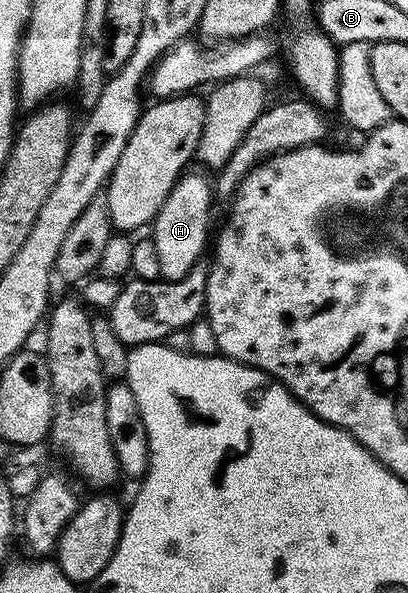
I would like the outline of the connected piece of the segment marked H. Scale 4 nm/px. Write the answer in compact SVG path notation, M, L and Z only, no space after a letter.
M184 172L175 182L153 222L153 240L161 263L161 278L165 281L180 281L189 275L191 268L200 264L203 248L209 245L207 228L211 225L213 185L201 174L191 172Z

